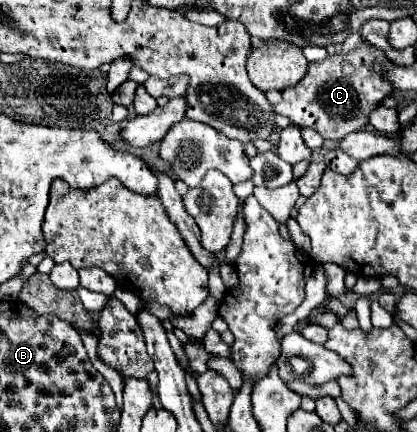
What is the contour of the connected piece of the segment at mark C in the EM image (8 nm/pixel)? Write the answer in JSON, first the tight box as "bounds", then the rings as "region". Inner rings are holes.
{"bounds":[276,45,394,141],"region":[[[362,45],[346,55],[334,53],[324,61],[310,63],[306,77],[296,87],[282,91],[276,113],[288,117],[298,127],[316,129],[324,139],[340,141],[348,133],[364,129],[368,115],[394,93],[392,83],[384,79],[384,71],[388,71],[388,67],[380,67]]]}

